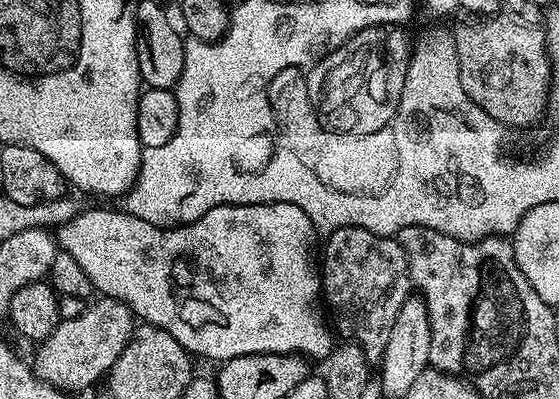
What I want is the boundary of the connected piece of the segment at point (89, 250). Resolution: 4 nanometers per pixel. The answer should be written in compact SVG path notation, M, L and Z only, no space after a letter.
M274 201L267 205L219 205L206 215L202 215L197 221L188 225L175 227L161 227L146 223L146 219L138 219L134 215L116 209L88 209L77 212L66 224L55 230L54 236L59 248L63 252L74 255L78 267L86 271L93 290L105 297L113 297L115 301L123 301L133 314L141 322L149 325L157 325L162 331L166 331L189 354L197 358L209 357L215 363L223 363L235 357L245 357L251 353L295 353L305 358L323 359L330 356L334 348L334 340L328 334L328 329L320 325L320 317L316 314L316 297L322 293L322 277L318 272L318 261L312 258L312 244L318 238L317 230L310 223L306 211L302 207L294 207L289 201Z

